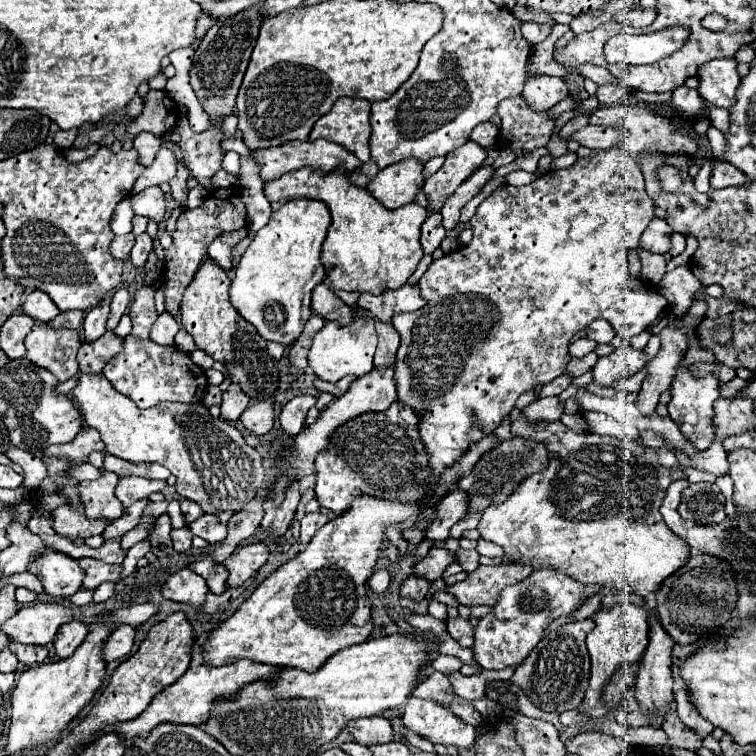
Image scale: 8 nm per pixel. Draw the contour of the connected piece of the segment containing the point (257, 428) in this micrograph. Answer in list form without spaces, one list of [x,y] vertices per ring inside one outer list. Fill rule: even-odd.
[[[264,399],[262,403],[250,405],[242,417],[240,423],[254,435],[264,435],[274,425],[274,399]]]

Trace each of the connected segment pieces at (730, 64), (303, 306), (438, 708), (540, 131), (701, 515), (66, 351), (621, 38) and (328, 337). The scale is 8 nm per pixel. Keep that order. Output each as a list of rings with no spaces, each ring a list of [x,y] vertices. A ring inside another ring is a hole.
[[[714,59],[698,69],[700,95],[716,107],[730,109],[736,99],[738,83],[742,81],[736,71],[734,59]]]
[[[292,199],[272,213],[268,225],[256,233],[242,255],[232,279],[230,299],[238,313],[252,323],[264,339],[290,345],[300,337],[312,315],[312,289],[324,279],[320,251],[330,223],[332,215],[326,203],[314,199]]]
[[[410,697],[402,715],[402,723],[432,743],[472,747],[476,739],[476,729],[472,725],[462,721],[448,707],[430,699]]]
[[[522,97],[502,101],[498,105],[498,115],[502,125],[496,147],[510,149],[516,157],[524,157],[526,153],[548,145],[556,129],[556,119],[552,119],[548,111],[534,111]]]
[[[694,483],[682,491],[678,513],[696,525],[714,525],[726,519],[724,495],[716,483]]]
[[[40,323],[26,335],[26,357],[34,365],[56,375],[58,383],[64,383],[78,373],[76,353],[80,345],[82,341],[78,331],[50,329]]]
[[[668,27],[656,33],[618,33],[604,45],[606,63],[624,63],[624,65],[644,65],[660,61],[674,51],[678,51],[688,37],[684,27]]]
[[[358,317],[350,325],[340,323],[324,323],[324,327],[316,333],[314,343],[308,353],[310,369],[324,381],[338,381],[344,375],[362,377],[374,369],[372,357],[378,345],[378,335],[374,333],[372,317]]]

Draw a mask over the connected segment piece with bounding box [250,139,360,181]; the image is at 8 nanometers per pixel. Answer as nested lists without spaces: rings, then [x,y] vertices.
[[[326,139],[294,141],[294,143],[284,143],[284,147],[268,147],[268,149],[262,149],[262,151],[250,151],[250,157],[260,165],[262,181],[278,179],[280,175],[284,175],[288,171],[294,171],[294,169],[300,169],[300,167],[316,167],[316,169],[322,169],[322,171],[332,171],[332,169],[336,169],[338,165],[344,163],[346,171],[352,173],[360,165],[360,161],[356,159],[354,153],[350,153],[344,147],[340,147],[332,141],[326,141]]]

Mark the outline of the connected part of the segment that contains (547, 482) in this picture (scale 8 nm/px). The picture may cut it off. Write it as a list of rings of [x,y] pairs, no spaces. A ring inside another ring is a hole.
[[[518,417],[512,423],[512,435],[546,443],[550,465],[524,479],[502,505],[490,505],[482,513],[478,523],[480,539],[500,545],[506,559],[532,565],[534,569],[550,567],[586,585],[600,583],[602,587],[616,587],[642,597],[658,591],[660,583],[686,563],[690,557],[688,545],[672,533],[660,515],[666,487],[676,479],[684,479],[680,467],[662,467],[654,451],[638,443],[596,433],[574,433],[562,421],[530,425],[524,417]]]

